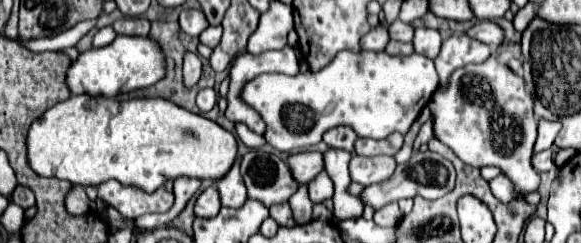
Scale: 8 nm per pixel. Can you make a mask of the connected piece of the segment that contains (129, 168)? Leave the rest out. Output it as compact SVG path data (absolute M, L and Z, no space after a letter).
M71 95L33 121L27 149L29 165L41 177L65 179L81 187L115 179L147 193L179 177L219 181L237 159L233 133L161 97L121 101L103 95Z

